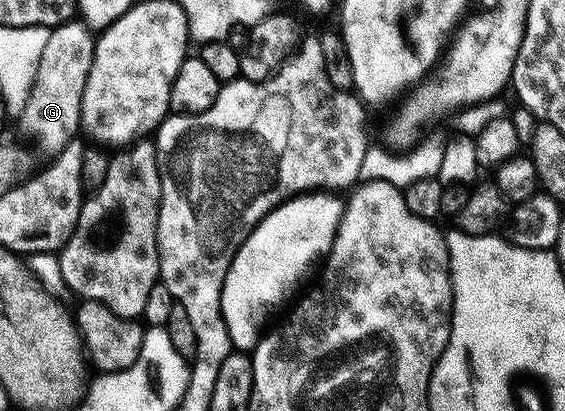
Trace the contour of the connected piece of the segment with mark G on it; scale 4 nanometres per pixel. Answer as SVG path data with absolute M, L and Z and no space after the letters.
M64 20L48 31L46 48L38 60L38 72L28 93L28 103L18 122L28 134L42 142L50 156L59 154L68 142L77 137L81 129L80 109L82 92L86 88L86 76L94 60L97 35L83 20Z

